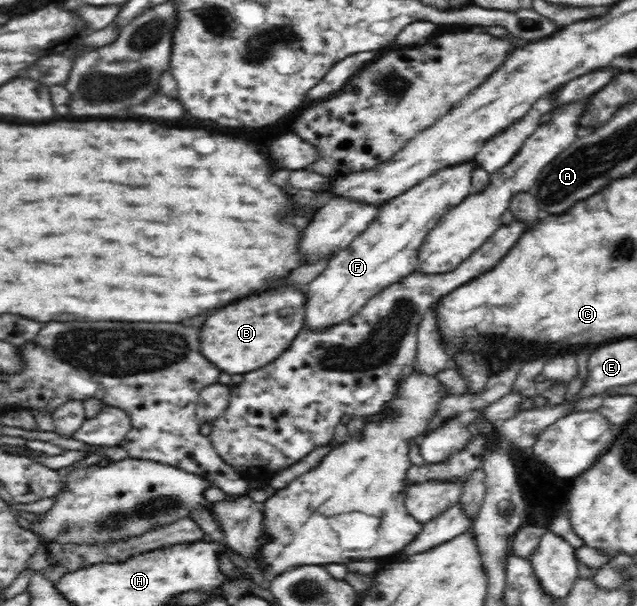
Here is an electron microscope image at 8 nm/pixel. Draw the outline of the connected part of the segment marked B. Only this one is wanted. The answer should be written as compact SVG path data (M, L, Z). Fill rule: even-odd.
M291 288L247 298L209 314L199 328L199 354L229 374L251 372L273 362L301 330L303 296Z

